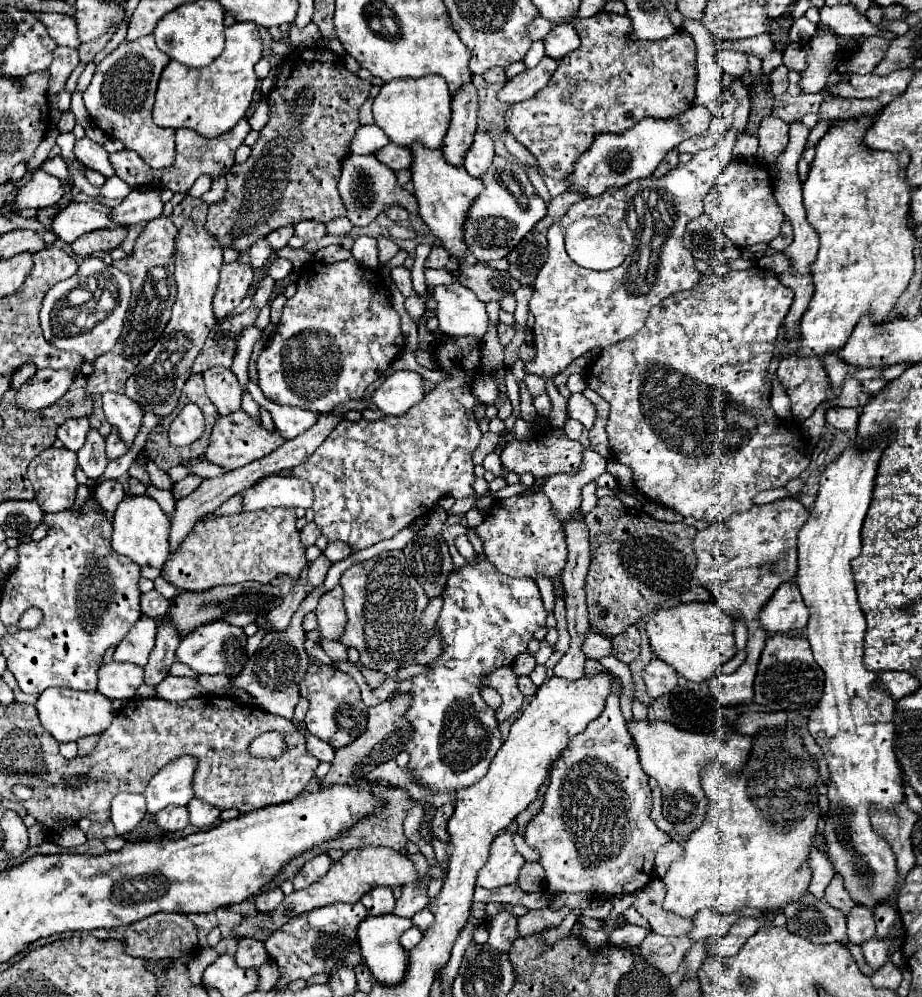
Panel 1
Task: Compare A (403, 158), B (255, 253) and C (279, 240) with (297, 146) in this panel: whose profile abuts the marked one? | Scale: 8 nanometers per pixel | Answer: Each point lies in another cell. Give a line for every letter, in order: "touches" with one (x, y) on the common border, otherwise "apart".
A: apart
B: touches (255, 241)
C: touches (278, 227)

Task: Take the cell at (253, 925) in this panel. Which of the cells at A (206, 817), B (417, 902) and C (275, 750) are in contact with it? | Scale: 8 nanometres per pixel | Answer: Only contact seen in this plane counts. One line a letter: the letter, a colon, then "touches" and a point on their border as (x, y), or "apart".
A: apart
B: touches (411, 883)
C: apart

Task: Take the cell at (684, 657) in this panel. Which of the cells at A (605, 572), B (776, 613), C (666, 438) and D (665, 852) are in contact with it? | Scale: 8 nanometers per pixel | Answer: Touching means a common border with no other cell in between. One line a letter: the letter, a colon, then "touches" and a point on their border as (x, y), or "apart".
A: touches (663, 608)
B: apart
C: apart
D: apart

